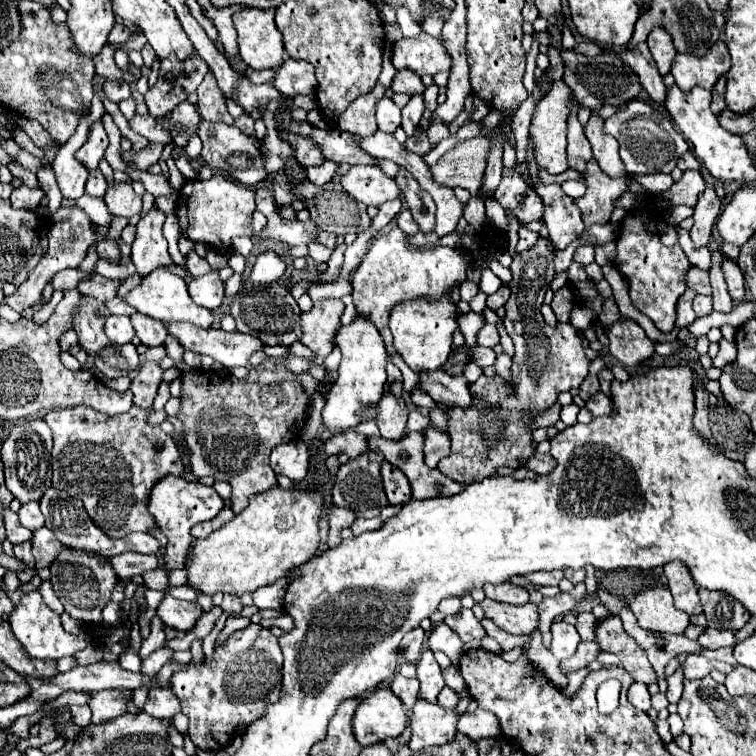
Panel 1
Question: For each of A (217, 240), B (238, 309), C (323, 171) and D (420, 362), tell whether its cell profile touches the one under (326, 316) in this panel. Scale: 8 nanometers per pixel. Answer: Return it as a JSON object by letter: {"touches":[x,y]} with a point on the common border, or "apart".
{"A":"apart","B":{"touches":[300,326]},"C":"apart","D":"apart"}

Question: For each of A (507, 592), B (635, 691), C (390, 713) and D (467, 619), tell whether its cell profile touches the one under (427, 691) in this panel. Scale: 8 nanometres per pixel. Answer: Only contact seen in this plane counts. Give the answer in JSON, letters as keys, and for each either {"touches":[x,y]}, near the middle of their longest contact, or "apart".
{"A":"apart","B":"apart","C":"apart","D":"apart"}

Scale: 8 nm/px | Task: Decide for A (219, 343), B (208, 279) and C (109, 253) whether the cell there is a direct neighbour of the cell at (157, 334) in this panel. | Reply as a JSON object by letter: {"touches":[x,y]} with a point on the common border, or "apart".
{"A":{"touches":[164,328]},"B":"apart","C":"apart"}

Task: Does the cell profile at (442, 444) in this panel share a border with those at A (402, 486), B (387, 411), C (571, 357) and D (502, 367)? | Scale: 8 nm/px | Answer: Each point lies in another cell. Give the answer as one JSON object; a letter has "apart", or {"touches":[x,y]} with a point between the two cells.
{"A":"apart","B":"apart","C":{"touches":[450,449]},"D":"apart"}

